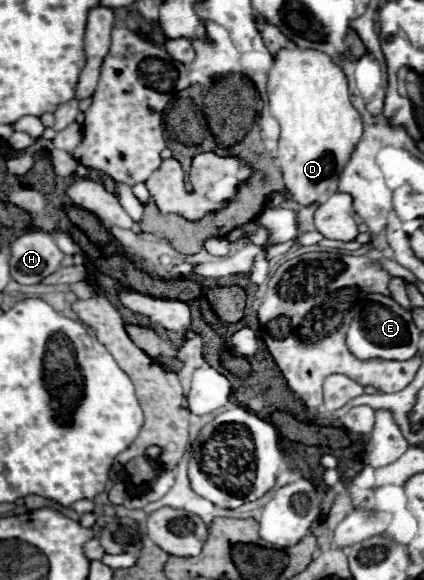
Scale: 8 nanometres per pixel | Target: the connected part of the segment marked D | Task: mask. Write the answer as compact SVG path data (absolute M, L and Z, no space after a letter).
M280 49L268 73L268 103L282 129L278 161L286 191L300 205L322 203L326 193L338 187L340 173L362 137L362 119L350 103L342 67L316 49Z

